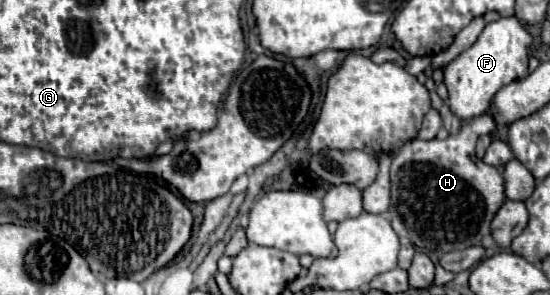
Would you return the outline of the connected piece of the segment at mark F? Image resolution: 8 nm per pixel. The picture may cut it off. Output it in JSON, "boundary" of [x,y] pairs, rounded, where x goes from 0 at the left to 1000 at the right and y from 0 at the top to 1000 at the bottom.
{"boundary":[[[911,58],[896,78],[885,78],[867,139],[835,180],[809,234],[809,288],[816,308],[816,363],[820,376],[838,397],[842,410],[878,390],[893,363],[896,322],[915,295],[958,254],[958,207],[962,207],[962,159],[965,159],[965,112],[958,92],[936,58]]]}

